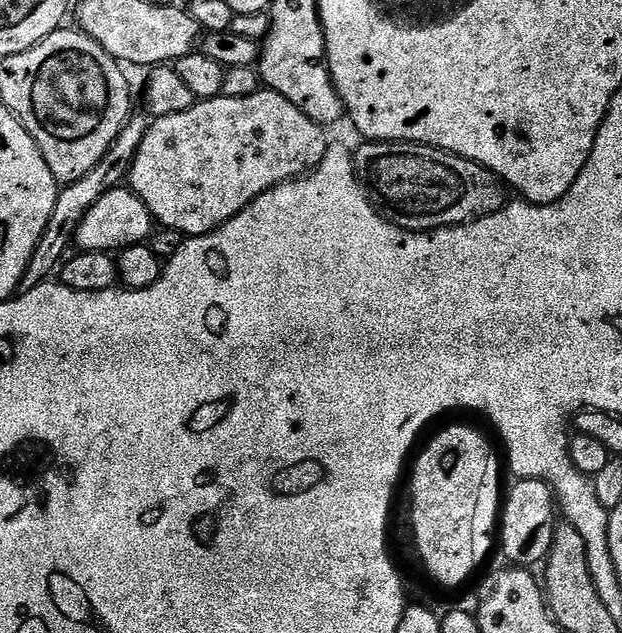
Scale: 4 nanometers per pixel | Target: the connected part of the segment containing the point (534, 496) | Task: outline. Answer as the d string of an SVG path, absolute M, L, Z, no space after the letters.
M516 479L511 489L506 489L501 504L501 523L498 539L503 539L503 556L511 566L542 565L550 554L557 525L557 501L554 492L544 480Z

